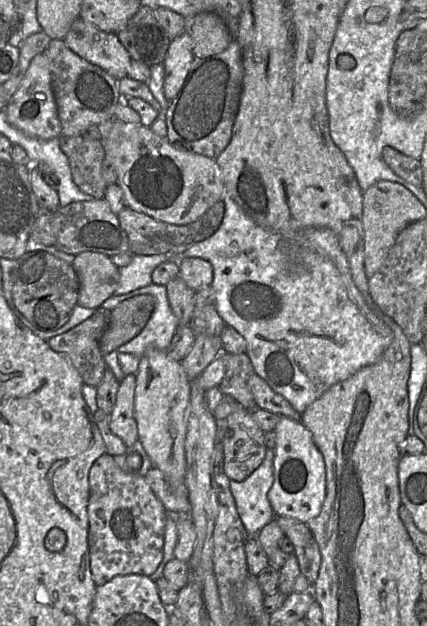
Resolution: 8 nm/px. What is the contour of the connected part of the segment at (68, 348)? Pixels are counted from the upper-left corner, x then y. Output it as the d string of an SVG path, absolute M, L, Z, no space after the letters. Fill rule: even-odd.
M100 307L85 321L46 341L52 350L66 357L75 367L83 383L95 388L107 368L100 351L100 339L110 318L111 311Z

